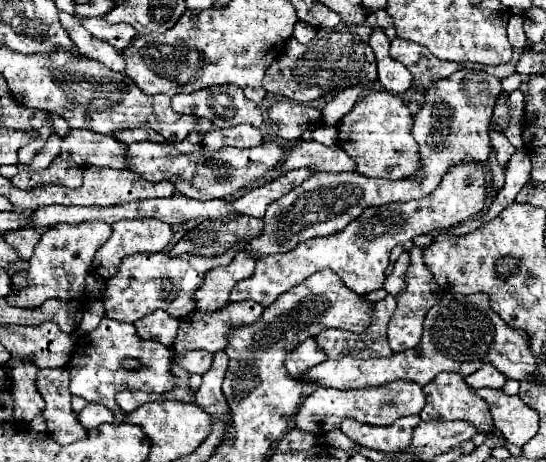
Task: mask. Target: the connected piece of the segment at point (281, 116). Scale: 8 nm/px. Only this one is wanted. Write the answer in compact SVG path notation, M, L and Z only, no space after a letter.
M286 100L276 102L268 110L268 120L274 126L276 136L288 142L300 140L306 130L314 130L318 122L322 124L322 116L316 108L304 104L292 104Z

